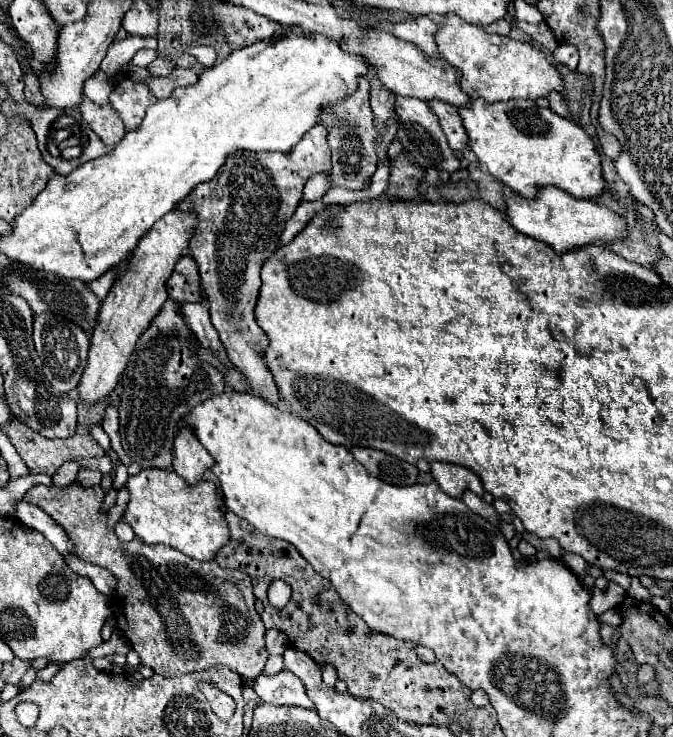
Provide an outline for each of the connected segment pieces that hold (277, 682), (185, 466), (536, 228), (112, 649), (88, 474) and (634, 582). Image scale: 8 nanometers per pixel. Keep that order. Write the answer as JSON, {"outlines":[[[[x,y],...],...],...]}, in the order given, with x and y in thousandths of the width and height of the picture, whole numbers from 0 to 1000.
{"outlines":[[[[418,910],[406,919],[385,916],[376,927],[376,935],[388,946],[388,951],[403,957],[438,957],[450,962],[468,962],[456,943],[456,935],[450,932],[450,924],[444,924],[429,910]]],[[[272,582],[260,593],[257,604],[257,639],[278,653],[278,658],[293,658],[302,653],[305,639],[319,631],[319,623],[299,607],[284,582]]],[[[819,251],[801,254],[792,270],[750,262],[750,292],[771,316],[810,327],[831,343],[863,335],[863,332],[875,332],[875,330],[911,327],[911,324],[917,327],[917,324],[926,324],[932,313],[929,297],[905,286],[899,278],[881,275],[875,270],[854,270],[845,262],[825,256]]],[[[168,858],[162,870],[152,872],[147,878],[138,879],[129,889],[135,894],[155,891],[166,887],[187,889],[196,879],[187,867],[175,858]]],[[[120,636],[114,642],[111,655],[117,655],[120,661],[132,661],[132,658],[147,658],[150,655],[150,642],[147,639],[132,639],[132,636]]],[[[941,783],[941,786],[938,786],[938,796],[932,799],[932,807],[935,807],[938,813],[944,813],[944,815],[967,815],[964,802],[949,791],[949,786],[947,786],[947,783]]]]}

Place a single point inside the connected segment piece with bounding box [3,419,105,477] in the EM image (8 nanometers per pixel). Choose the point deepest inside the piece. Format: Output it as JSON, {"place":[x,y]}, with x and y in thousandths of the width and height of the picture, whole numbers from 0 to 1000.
{"place":[62,617]}

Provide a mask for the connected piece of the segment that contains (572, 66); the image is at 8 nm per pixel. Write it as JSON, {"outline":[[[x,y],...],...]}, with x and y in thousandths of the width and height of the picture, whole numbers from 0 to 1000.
{"outline":[[[831,61],[831,64],[822,69],[822,80],[825,80],[828,88],[842,91],[845,96],[854,96],[854,94],[857,94],[860,75],[857,75],[854,64],[848,64],[848,61]]]}

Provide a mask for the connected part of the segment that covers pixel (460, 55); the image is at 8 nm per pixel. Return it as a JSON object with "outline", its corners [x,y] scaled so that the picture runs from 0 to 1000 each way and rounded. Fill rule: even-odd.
{"outline":[[[661,20],[652,42],[646,45],[652,75],[685,99],[682,118],[700,134],[721,134],[727,140],[753,134],[801,134],[813,132],[819,121],[834,123],[834,104],[816,85],[813,75],[792,66],[789,58],[771,58],[759,50],[721,45],[718,37],[697,34],[679,20]]]}

